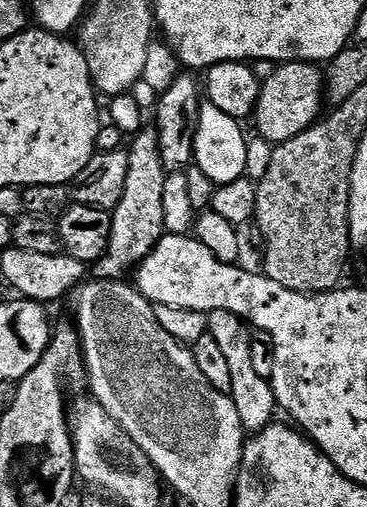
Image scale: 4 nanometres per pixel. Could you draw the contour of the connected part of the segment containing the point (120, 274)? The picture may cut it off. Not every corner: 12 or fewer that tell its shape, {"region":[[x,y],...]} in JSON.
{"region":[[155,128],[127,146],[100,279],[124,279],[165,236],[169,172]]}

